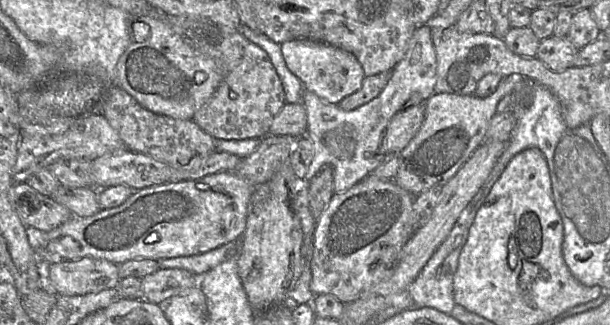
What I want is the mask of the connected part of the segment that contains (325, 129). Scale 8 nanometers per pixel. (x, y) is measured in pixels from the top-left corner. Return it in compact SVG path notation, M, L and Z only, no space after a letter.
M423 24L416 27L404 57L391 70L391 75L385 88L368 103L354 110L345 111L338 104L332 104L313 92L304 89L302 103L305 106L307 114L306 136L311 140L314 151L305 180L310 181L323 166L329 166L333 170L333 190L338 194L348 190L372 174L387 156L381 153L381 142L393 116L409 106L427 101L434 94L436 80L437 57L430 32L430 25Z

